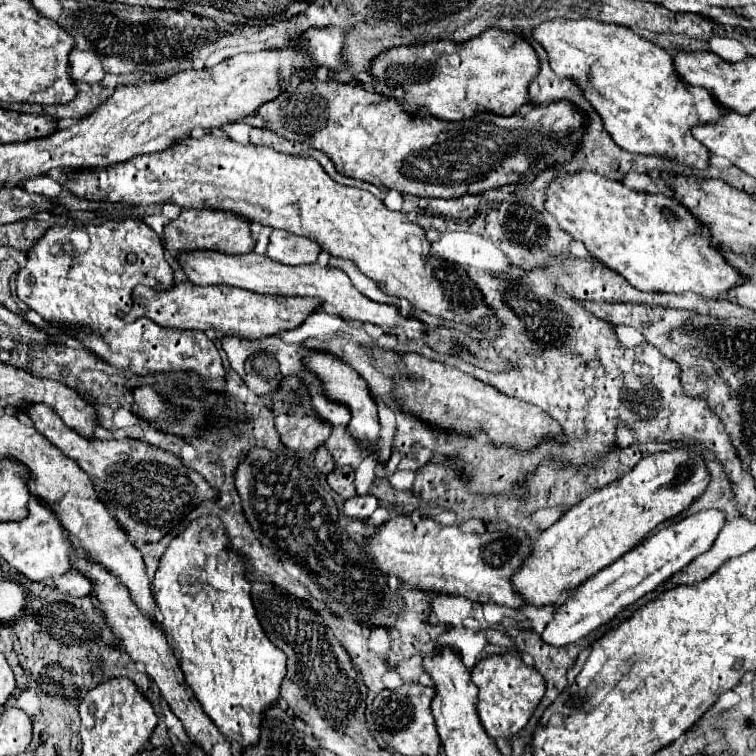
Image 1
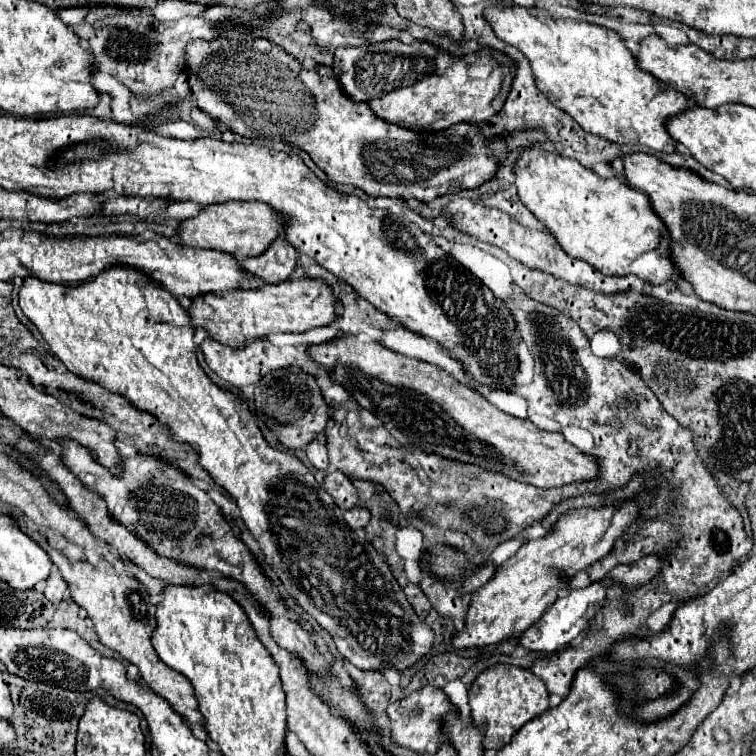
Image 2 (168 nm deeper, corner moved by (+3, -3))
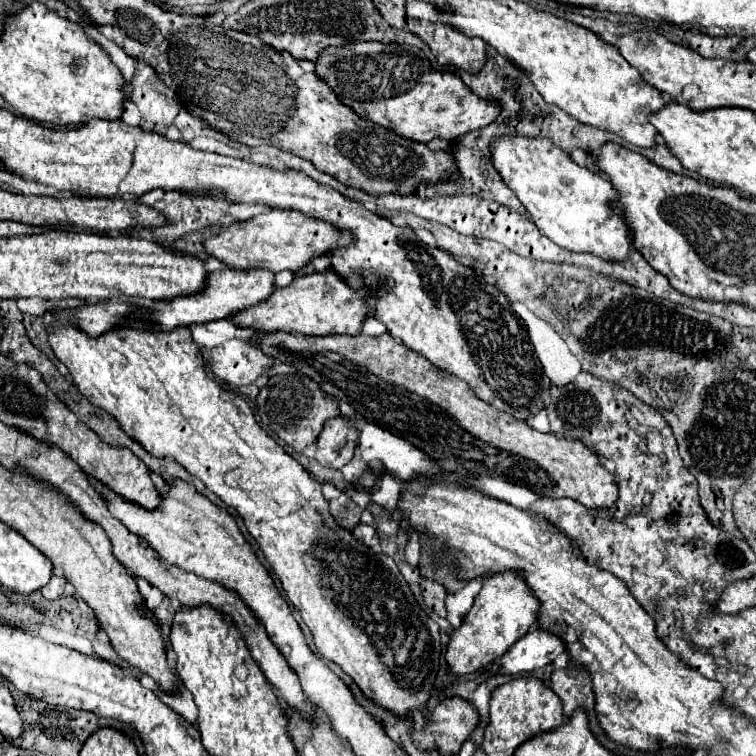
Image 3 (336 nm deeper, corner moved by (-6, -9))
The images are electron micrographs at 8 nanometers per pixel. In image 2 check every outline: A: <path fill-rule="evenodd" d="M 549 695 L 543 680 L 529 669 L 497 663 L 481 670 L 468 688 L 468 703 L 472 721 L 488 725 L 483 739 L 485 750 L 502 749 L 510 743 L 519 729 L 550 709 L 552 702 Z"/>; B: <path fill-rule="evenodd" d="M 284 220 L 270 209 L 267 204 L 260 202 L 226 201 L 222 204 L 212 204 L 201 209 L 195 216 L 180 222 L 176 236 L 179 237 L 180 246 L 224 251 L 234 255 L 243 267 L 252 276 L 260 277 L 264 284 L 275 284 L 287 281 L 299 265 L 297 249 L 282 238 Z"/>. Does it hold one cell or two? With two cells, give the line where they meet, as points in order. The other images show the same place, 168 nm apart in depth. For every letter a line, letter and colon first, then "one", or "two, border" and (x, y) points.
A: one
B: two, border (281, 238), (276, 238), (259, 254), (246, 256), (240, 260)

